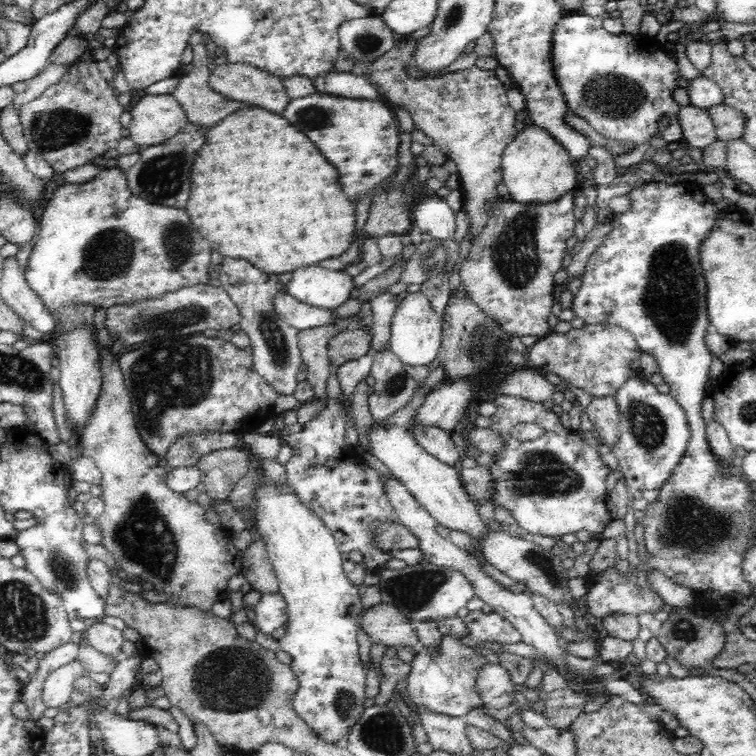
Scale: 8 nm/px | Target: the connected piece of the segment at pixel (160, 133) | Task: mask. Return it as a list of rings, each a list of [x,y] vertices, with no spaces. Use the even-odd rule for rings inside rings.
[[[171,94],[144,95],[132,108],[129,137],[140,148],[158,146],[187,122],[183,108]]]

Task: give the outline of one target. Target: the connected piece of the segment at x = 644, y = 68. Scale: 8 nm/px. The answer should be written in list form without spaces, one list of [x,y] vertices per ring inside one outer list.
[[[565,12],[559,21],[553,22],[549,40],[549,61],[554,78],[564,93],[568,108],[576,116],[586,119],[589,124],[606,138],[626,139],[642,144],[658,134],[664,118],[666,128],[660,134],[670,143],[681,141],[681,130],[677,119],[679,105],[672,99],[678,78],[676,61],[664,55],[663,45],[650,35],[639,33],[638,38],[621,33],[607,32],[602,27],[602,17],[587,16],[582,12]]]

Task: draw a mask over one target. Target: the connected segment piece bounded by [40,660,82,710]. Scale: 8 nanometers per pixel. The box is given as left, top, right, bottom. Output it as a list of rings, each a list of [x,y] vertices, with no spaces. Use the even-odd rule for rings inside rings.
[[[75,660],[53,670],[42,682],[40,702],[46,706],[46,709],[62,708],[70,698],[70,691],[74,690],[74,679],[80,675],[82,675],[82,668]]]

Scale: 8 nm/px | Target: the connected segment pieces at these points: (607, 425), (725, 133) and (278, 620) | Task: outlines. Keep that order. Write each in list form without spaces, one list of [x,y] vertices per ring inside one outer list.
[[[592,395],[586,404],[585,413],[588,414],[592,426],[604,438],[604,444],[611,447],[619,429],[617,428],[617,404],[612,395]]]
[[[724,102],[711,104],[705,109],[716,127],[717,140],[722,141],[741,137],[744,126],[744,117],[741,116],[741,112]]]
[[[279,592],[261,595],[254,610],[255,624],[265,635],[271,635],[288,622],[287,602]]]

